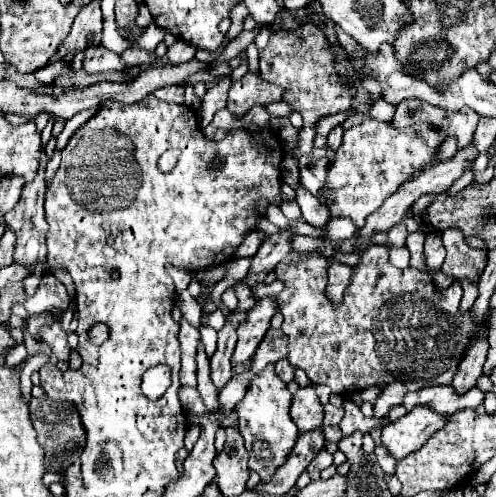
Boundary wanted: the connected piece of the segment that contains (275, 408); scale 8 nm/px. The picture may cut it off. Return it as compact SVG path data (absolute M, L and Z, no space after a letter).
M269 363L265 369L253 375L245 397L237 403L239 413L239 433L245 439L245 449L249 451L249 467L261 475L261 481L269 481L275 469L287 459L289 451L297 443L299 429L289 415L291 393L287 383L279 379L275 373L275 363Z

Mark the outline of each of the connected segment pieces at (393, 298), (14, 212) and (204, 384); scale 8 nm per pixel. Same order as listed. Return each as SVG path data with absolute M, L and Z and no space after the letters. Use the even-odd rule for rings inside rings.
M373 245L361 255L361 263L359 267L355 267L353 281L345 289L341 303L327 301L327 261L323 257L297 255L295 251L291 251L285 257L285 265L277 265L275 269L277 279L285 283L285 289L277 295L277 301L283 315L281 331L289 339L289 363L303 369L313 383L327 385L331 389L341 377L349 377L349 385L353 385L355 389L373 385L381 387L381 395L373 405L373 417L377 419L387 417L391 407L401 405L403 385L407 381L413 383L413 389L423 389L429 385L451 385L465 349L477 335L477 321L469 317L469 311L459 311L463 289L457 281L449 289L437 291L429 273L417 271L413 267L397 269L389 263L387 253L389 251L385 247Z
M41 165L37 171L37 177L31 183L23 185L21 191L21 199L19 203L5 213L5 221L7 227L11 227L17 235L17 247L15 247L15 263L25 265L25 267L35 267L39 263L45 263L47 259L47 247L45 247L45 235L47 235L47 221L45 221L45 209L43 209L43 201L45 201L45 167Z
M199 341L195 359L197 363L197 390L207 409L216 411L219 409L218 393L211 381L210 362L201 341Z

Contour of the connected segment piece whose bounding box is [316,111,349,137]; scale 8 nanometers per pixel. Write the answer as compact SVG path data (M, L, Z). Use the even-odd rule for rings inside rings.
M347 111L340 112L334 115L323 117L316 126L316 132L319 135L327 137L330 131L338 124L343 123L349 116Z

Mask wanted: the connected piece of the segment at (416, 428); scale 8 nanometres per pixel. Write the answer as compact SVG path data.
M417 407L409 411L395 423L389 423L381 431L381 445L389 451L393 459L403 459L409 453L423 447L423 443L445 425L445 417L433 413L427 407Z

